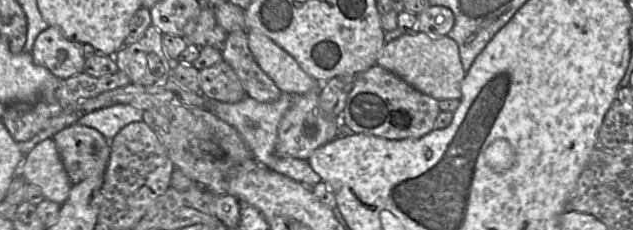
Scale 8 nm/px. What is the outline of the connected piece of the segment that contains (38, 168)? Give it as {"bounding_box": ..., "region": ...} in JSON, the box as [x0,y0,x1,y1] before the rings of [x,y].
{"bounding_box":[17,138,72,205],"region":[[[52,138],[45,139],[32,148],[17,174],[28,183],[37,185],[48,200],[62,205],[69,196],[72,183]]]}

